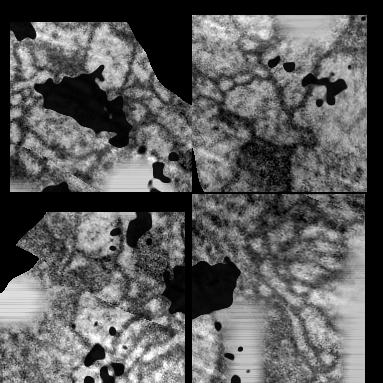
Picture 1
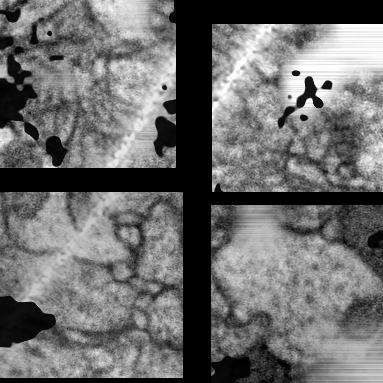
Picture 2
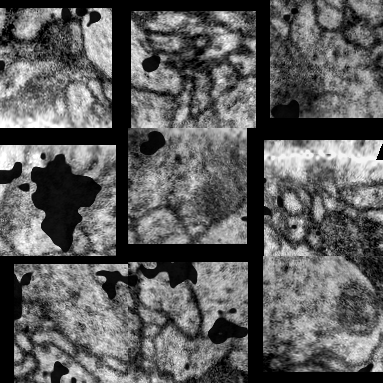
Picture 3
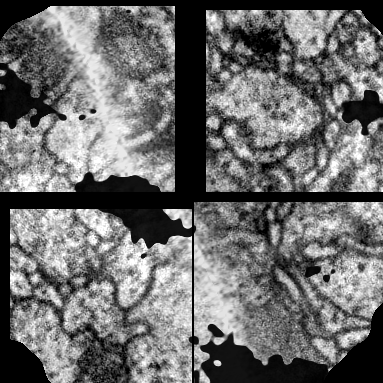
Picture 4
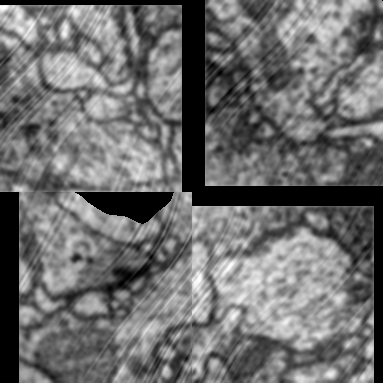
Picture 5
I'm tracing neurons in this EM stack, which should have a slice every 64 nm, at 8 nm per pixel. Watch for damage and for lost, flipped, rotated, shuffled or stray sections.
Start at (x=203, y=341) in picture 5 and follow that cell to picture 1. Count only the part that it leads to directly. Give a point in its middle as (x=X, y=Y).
(x=256, y=103)

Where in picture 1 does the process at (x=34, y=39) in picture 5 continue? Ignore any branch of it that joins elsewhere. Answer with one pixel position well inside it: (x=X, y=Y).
(x=97, y=238)

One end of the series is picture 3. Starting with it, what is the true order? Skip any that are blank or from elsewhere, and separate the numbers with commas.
3, 2, 1, 4, 5

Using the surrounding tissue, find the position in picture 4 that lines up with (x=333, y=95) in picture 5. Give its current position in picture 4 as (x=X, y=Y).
(x=325, y=257)

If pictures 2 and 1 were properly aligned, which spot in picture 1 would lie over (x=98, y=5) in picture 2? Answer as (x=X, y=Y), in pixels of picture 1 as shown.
(x=90, y=53)

